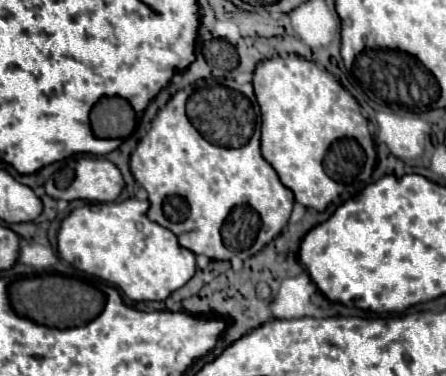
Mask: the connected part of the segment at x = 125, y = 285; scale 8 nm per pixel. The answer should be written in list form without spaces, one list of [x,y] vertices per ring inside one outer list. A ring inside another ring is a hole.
[[[135,198],[113,202],[113,204],[83,204],[69,212],[69,216],[61,222],[57,232],[57,250],[59,256],[75,266],[77,270],[83,270],[91,276],[97,276],[105,282],[115,284],[123,290],[123,294],[133,302],[143,300],[165,300],[171,292],[185,286],[193,274],[195,274],[195,254],[181,248],[175,234],[161,228],[157,222],[151,222],[147,214],[149,202],[141,202]]]

